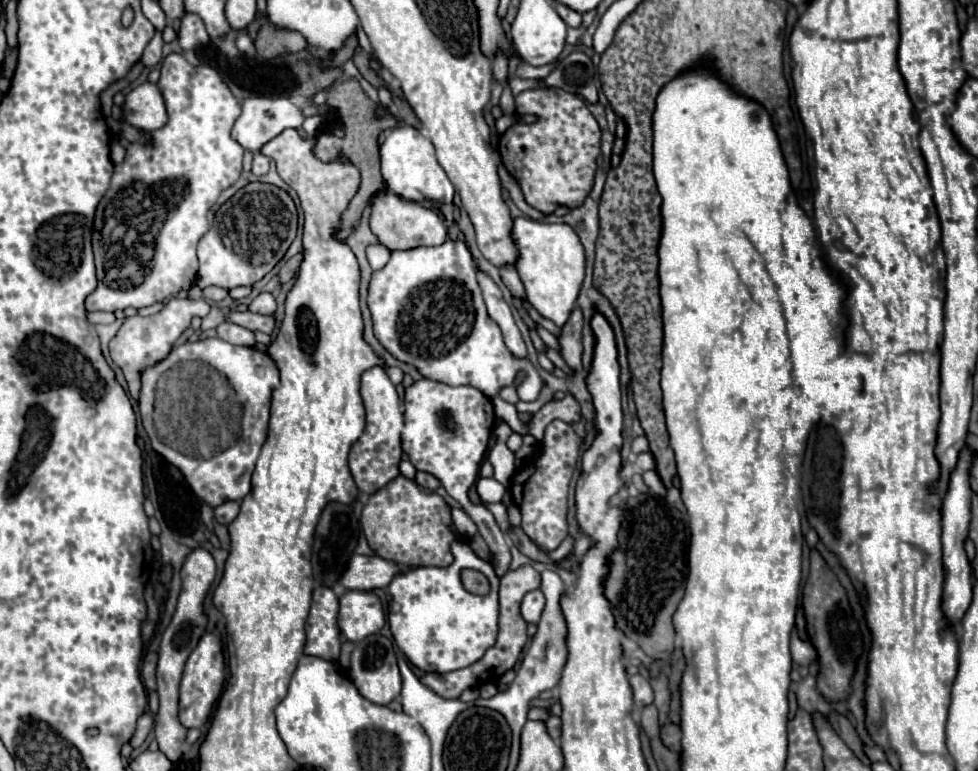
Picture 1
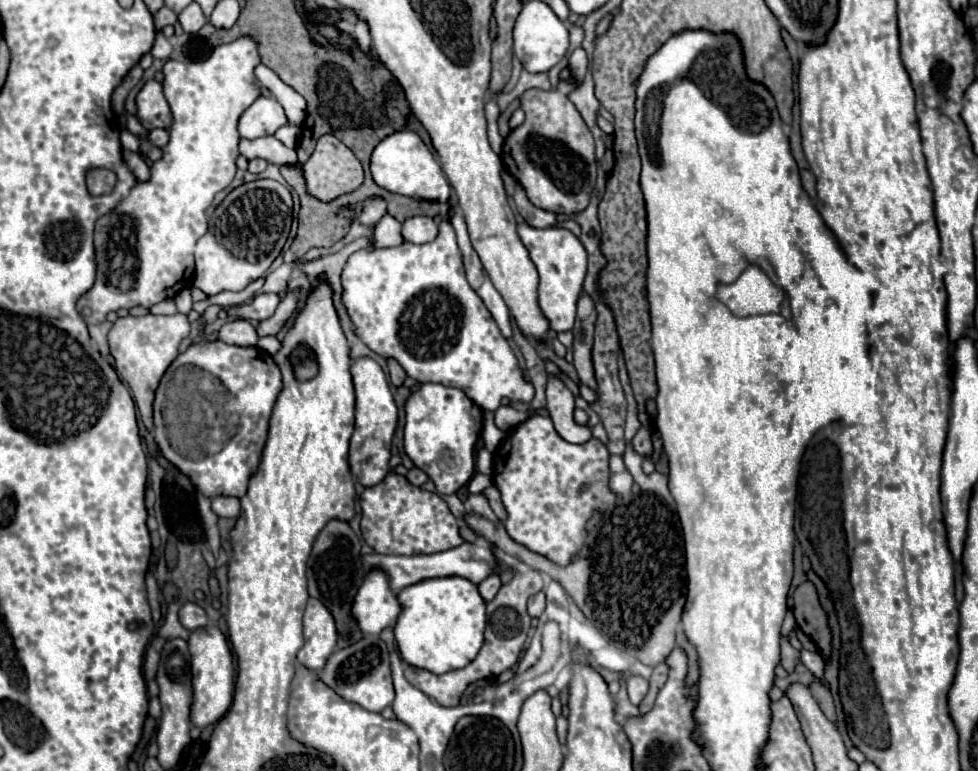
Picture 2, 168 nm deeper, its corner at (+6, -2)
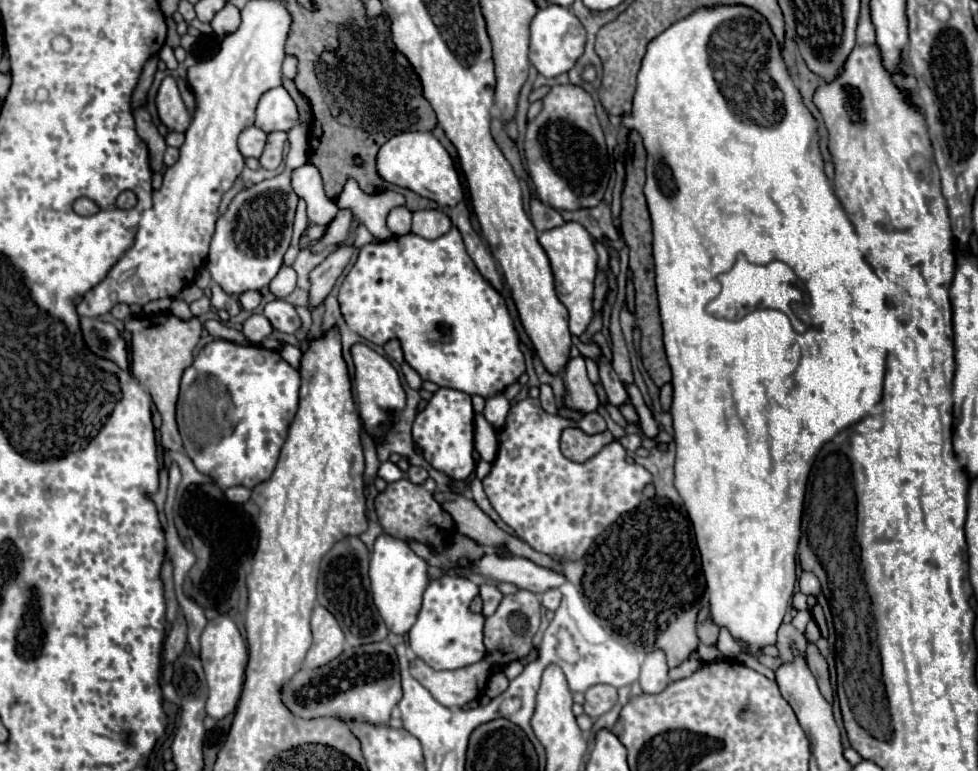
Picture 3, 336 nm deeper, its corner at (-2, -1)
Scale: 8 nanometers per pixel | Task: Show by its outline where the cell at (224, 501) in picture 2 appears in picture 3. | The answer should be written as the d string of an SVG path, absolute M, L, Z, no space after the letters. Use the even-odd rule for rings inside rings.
M229 487L229 489L225 491L225 499L227 499L229 503L235 503L235 505L245 503L249 497L251 497L251 491L245 489L245 487Z

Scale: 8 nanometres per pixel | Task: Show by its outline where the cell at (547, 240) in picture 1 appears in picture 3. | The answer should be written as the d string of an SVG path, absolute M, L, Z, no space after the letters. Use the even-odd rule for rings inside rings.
M565 223L557 229L539 233L539 243L551 261L557 297L569 311L569 331L571 335L579 337L593 319L591 301L593 301L593 281L597 275L597 251L593 247L593 239L579 223Z

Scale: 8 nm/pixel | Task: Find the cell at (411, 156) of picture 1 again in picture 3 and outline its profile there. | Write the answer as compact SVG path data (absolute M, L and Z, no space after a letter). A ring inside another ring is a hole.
M409 131L391 137L377 153L377 171L387 183L415 191L421 197L437 201L441 207L455 207L463 199L463 187L449 153L427 131Z

